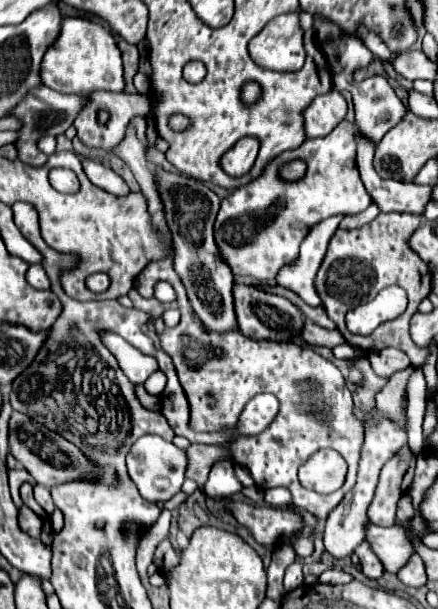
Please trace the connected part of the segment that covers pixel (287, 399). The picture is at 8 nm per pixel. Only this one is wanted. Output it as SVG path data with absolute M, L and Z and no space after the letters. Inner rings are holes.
M170 246L168 256L162 262L150 262L146 270L138 276L140 286L138 292L144 298L152 298L154 282L166 280L176 290L176 302L180 308L180 322L174 328L168 328L160 334L162 350L170 354L174 360L180 384L186 392L190 404L190 428L194 432L220 432L220 430L236 430L238 416L258 392L270 392L278 398L280 410L272 424L260 436L240 436L236 434L228 448L192 444L188 452L188 470L186 478L196 480L200 486L208 480L208 472L214 462L230 460L238 466L244 466L260 488L284 486L292 492L294 506L312 512L316 518L324 520L328 512L340 504L344 494L356 482L358 458L364 440L364 428L354 416L352 410L352 392L342 376L342 372L316 354L314 350L300 348L294 342L276 342L276 340L254 340L244 336L240 330L228 332L212 332L208 330L200 318L194 314L182 280L174 274L172 266L174 246ZM320 398L320 414L314 414L314 400ZM332 448L336 450L348 464L346 482L334 494L318 494L314 490L306 490L298 482L298 468L318 450Z

